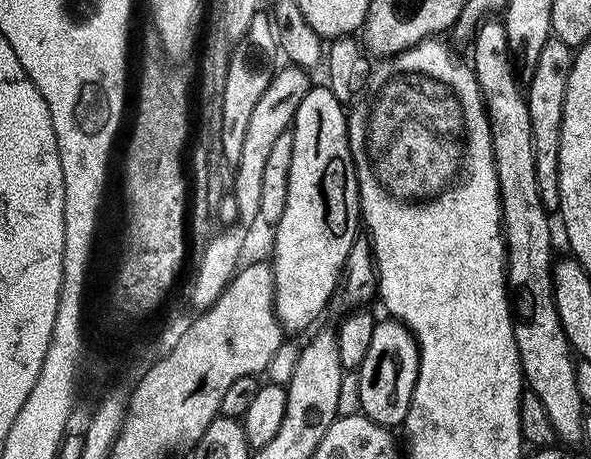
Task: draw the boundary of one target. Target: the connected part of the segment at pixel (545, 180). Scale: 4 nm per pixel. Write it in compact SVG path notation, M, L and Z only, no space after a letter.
M551 36L543 46L540 62L528 79L529 86L527 82L531 144L535 148L535 184L539 188L539 200L543 200L543 208L550 212L557 212L561 209L559 136L563 124L563 104L567 96L567 80L569 79L569 66L566 64L572 63L574 53L574 47L563 44L563 40Z

